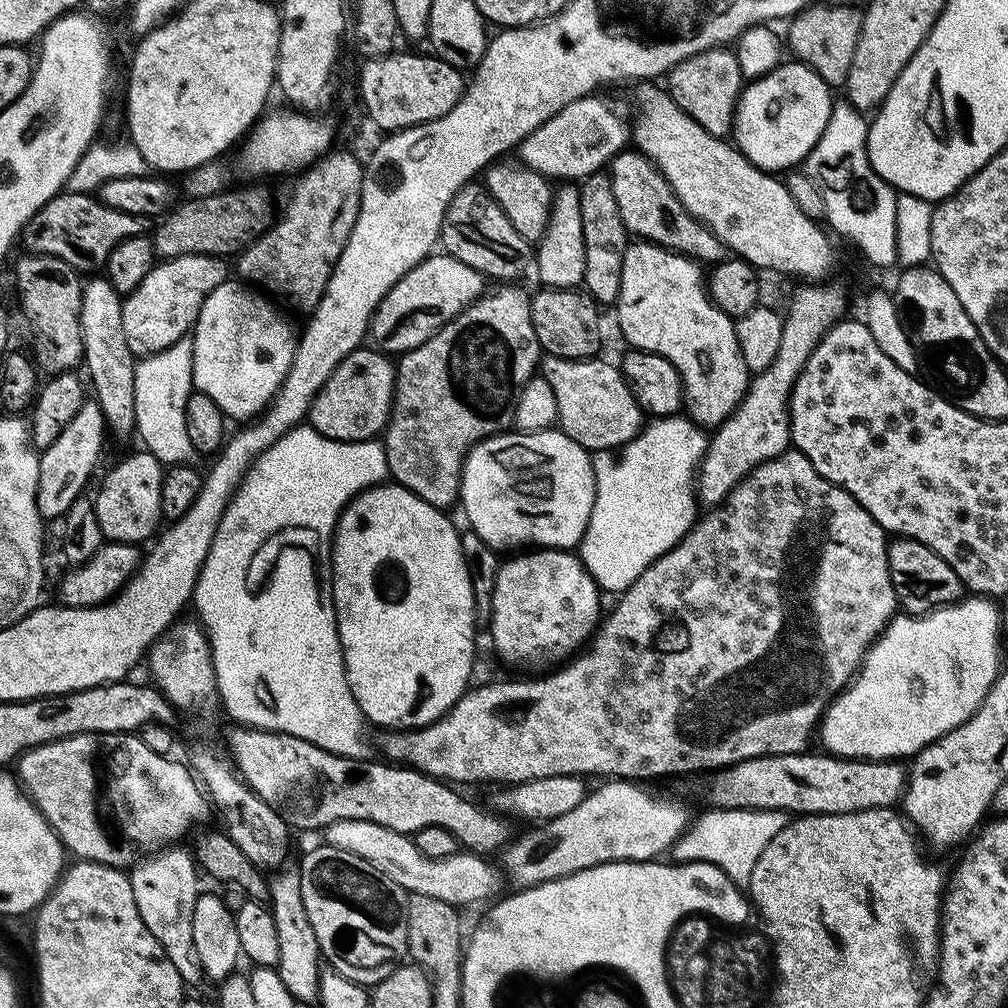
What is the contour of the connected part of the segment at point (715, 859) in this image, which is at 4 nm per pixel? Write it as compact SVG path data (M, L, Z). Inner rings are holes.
M712 808L693 819L684 833L672 844L670 856L673 861L693 864L694 861L718 866L738 885L747 885L754 862L766 850L770 838L778 834L786 823L783 812L765 812L755 808Z

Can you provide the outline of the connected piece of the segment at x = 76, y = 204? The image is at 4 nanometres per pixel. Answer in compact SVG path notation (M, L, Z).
M61 190L57 196L50 198L50 202L46 202L46 206L38 209L26 222L22 244L24 240L28 252L58 258L81 274L96 274L103 264L111 261L117 248L143 237L149 231L149 221L145 217L114 210L95 195L68 191Z

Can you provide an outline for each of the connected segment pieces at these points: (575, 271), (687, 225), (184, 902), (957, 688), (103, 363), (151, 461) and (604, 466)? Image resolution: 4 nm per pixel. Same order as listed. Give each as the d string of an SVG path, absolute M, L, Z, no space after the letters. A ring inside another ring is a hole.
M563 183L553 191L551 214L548 215L547 228L542 239L538 241L534 252L534 272L535 268L541 280L539 283L545 287L575 288L583 283L585 274L585 239L582 237L581 198L579 187L573 183Z
M620 151L612 157L607 174L614 186L618 214L622 214L622 222L633 237L649 244L661 244L664 248L679 252L681 256L691 256L697 262L719 262L725 259L724 244L713 234L711 228L693 218L684 209L670 182L666 182L656 165L641 152Z
M168 846L141 859L131 869L130 875L134 902L138 906L138 914L142 914L142 922L146 922L146 930L150 930L154 938L158 938L162 950L166 950L166 959L174 962L185 985L192 986L205 979L205 972L199 964L198 954L195 953L193 931L194 908L198 895L198 865L193 853L180 847L184 846Z
M975 594L967 598L961 598L954 604L946 604L943 608L934 608L925 616L910 616L897 614L892 617L887 628L881 632L879 638L873 642L871 648L864 655L864 662L860 666L858 675L852 683L829 704L818 725L818 737L824 743L825 753L839 756L846 760L896 760L904 758L900 756L915 757L927 744L932 744L938 738L942 738L950 730L962 726L982 706L986 694L992 689L992 683L1002 671L1000 665L1000 612L995 608L991 599Z
M88 278L83 281L80 298L80 325L84 347L83 367L88 367L87 379L96 405L102 410L107 431L124 440L136 432L136 411L134 410L134 378L137 357L126 342L122 326L122 296L108 280Z
M147 450L139 451L134 453L133 456L126 457L125 460L118 461L105 474L104 481L100 484L100 489L94 492L98 526L102 526L105 541L114 544L143 545L143 540L149 539L148 541L151 541L157 535L162 524L162 482L164 481L166 468L154 453Z
M687 415L661 416L645 423L640 433L623 448L598 452L592 456L592 466L596 469L596 497L590 522L578 545L578 555L601 593L624 592L640 577L642 570L680 543L680 539L696 523L698 492L694 485L708 442L705 429L689 420Z

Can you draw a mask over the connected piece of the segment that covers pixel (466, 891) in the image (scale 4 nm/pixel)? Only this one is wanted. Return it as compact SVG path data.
M339 820L329 824L322 832L323 843L338 850L350 850L358 858L366 858L370 866L382 870L386 878L394 878L409 894L427 894L429 898L442 898L442 902L463 906L491 901L500 888L502 872L499 867L487 864L483 855L471 850L461 850L446 858L430 858L418 850L415 839L407 832L378 826L378 822L365 820Z

